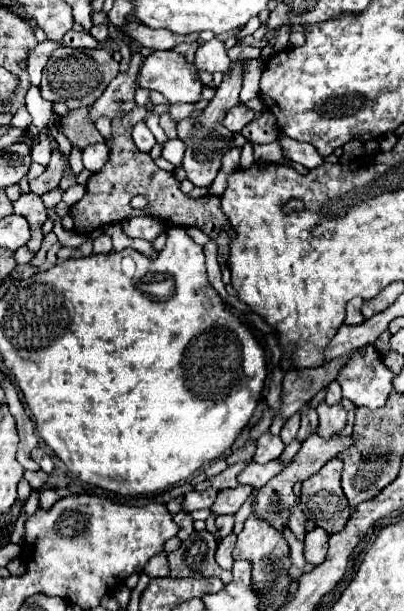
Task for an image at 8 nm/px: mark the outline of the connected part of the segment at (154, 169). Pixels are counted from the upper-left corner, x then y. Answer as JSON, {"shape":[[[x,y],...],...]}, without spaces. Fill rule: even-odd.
{"shape":[[[135,105],[127,115],[115,117],[111,121],[111,141],[105,141],[105,145],[109,147],[109,161],[99,173],[89,177],[87,187],[85,187],[87,189],[85,197],[71,207],[75,231],[81,235],[83,233],[87,235],[93,229],[103,227],[105,223],[119,223],[119,221],[125,221],[127,217],[133,217],[133,215],[155,215],[155,217],[167,221],[169,225],[201,229],[205,235],[209,235],[209,239],[213,239],[217,243],[219,265],[223,265],[227,261],[231,233],[221,229],[227,223],[227,219],[223,219],[219,197],[209,195],[209,197],[201,197],[201,199],[189,199],[179,189],[179,181],[173,177],[173,173],[159,169],[147,153],[137,151],[137,147],[133,145],[133,139],[131,139],[131,127],[145,117],[147,117],[147,107]],[[135,195],[143,195],[147,199],[145,209],[131,207],[131,199]]]}

